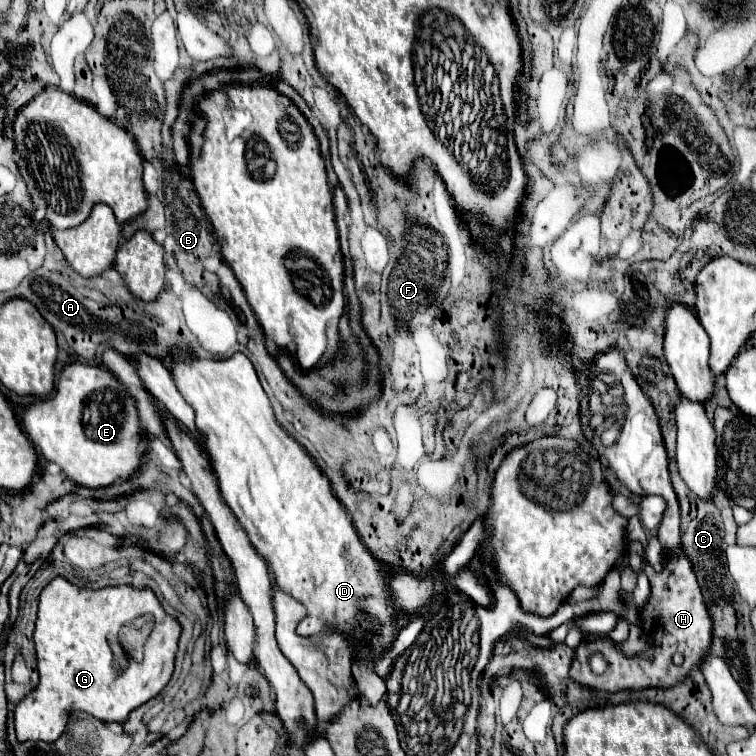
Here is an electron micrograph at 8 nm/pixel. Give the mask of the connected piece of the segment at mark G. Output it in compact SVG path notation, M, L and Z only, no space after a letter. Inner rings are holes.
M56 578L52 580L52 584L48 588L56 588L58 584L58 590L56 592L62 592L60 596L46 596L46 590L44 590L44 596L40 594L40 600L68 600L68 606L76 606L78 612L72 616L70 614L70 608L68 608L68 632L64 632L64 644L62 644L62 634L60 634L60 648L56 652L56 646L54 650L46 648L46 650L38 650L38 674L40 674L40 682L34 690L30 690L16 706L14 706L14 728L16 728L16 738L18 742L26 742L26 740L42 740L42 742L56 742L66 726L66 720L70 716L70 712L74 710L82 710L82 712L88 712L92 714L94 718L102 720L102 722L124 722L128 718L128 714L132 710L136 710L138 706L142 706L144 702L156 698L160 694L160 690L170 682L172 678L172 672L174 672L174 656L176 656L176 650L178 650L178 636L182 632L180 624L168 616L164 612L164 608L160 606L158 598L154 596L152 590L144 588L144 590L136 590L132 586L108 586L108 588L102 588L102 590L86 590L86 588L68 588L68 580L66 578ZM142 614L152 614L154 616L154 628L150 632L150 638L146 640L146 646L144 646L144 660L142 662L130 662L130 666L116 674L114 666L112 666L112 650L108 646L108 638L106 636L116 636L120 626L126 624L126 618L128 622L142 616Z

